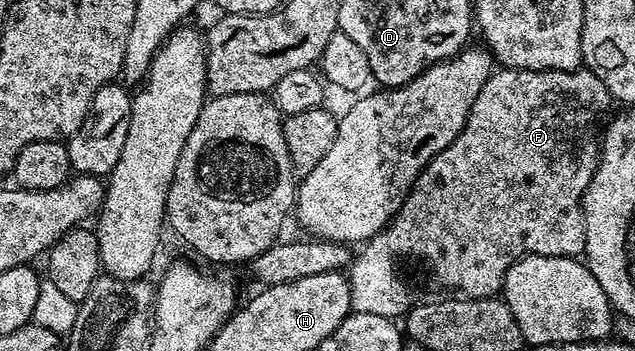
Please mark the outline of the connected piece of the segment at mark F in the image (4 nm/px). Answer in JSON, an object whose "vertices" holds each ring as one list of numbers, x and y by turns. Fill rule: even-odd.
{"vertices":[[583,67,574,71,522,71,521,69,497,68,492,76,486,79,482,91,478,91,478,99,474,99,474,107,470,107,470,115,466,119,462,131,454,139,454,143,450,143,450,147,441,151,417,175,412,190,408,192,407,199,402,203,400,210,392,216,392,222,382,232,376,233,366,242,368,261,353,260,347,266,348,294,353,310,358,313,400,319,412,308,414,304,412,289,404,282,404,277,400,274,399,267,396,266,396,260,399,257,424,257,429,271,436,276,437,283,445,285,448,289,457,289,460,292,457,294,463,295,465,298,497,296,504,288,506,271,525,253,579,258,584,251,584,211,582,208,584,192,600,160,604,112,607,111,608,105,612,104,613,100,608,94,606,83,602,83,602,79,598,79,598,75,594,75,589,69]]}

